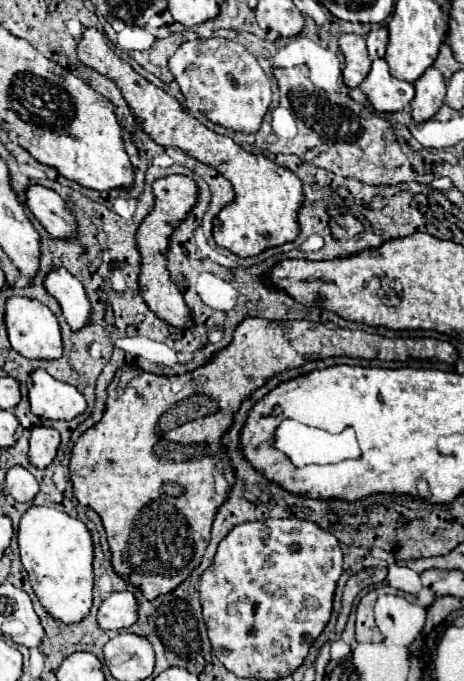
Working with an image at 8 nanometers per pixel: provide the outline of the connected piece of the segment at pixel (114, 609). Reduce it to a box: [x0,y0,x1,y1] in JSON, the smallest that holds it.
[97,592,137,630]

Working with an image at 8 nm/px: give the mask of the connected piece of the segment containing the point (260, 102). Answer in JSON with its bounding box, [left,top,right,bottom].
[169,38,271,130]

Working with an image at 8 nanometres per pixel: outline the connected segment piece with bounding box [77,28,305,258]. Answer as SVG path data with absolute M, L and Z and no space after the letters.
M87 28L79 46L77 46L79 60L87 64L89 68L97 70L99 74L105 74L111 78L119 90L123 92L123 98L127 100L131 112L135 118L139 118L141 128L161 146L169 148L175 146L189 154L191 158L213 166L217 172L221 172L235 188L235 202L229 204L219 212L219 216L213 220L213 236L217 246L231 250L233 254L241 258L251 258L261 254L267 248L283 246L287 242L295 242L299 236L299 222L297 222L297 210L305 204L305 194L301 186L301 178L297 178L291 170L277 166L267 156L249 154L241 146L237 146L231 138L221 136L213 130L209 130L205 124L201 124L197 118L193 118L187 110L181 108L181 104L139 76L127 62L123 62L107 44L107 38L97 28Z

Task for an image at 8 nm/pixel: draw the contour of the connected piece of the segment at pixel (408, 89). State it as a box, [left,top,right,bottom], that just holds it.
[359,60,415,112]

